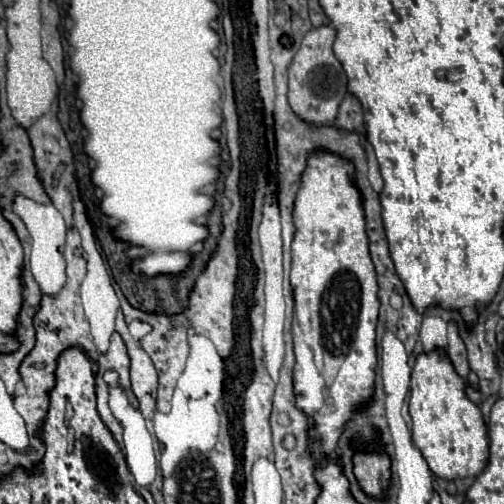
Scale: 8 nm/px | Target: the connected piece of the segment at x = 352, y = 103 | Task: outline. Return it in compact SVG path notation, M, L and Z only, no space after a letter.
M345 95L335 125L341 125L341 129L363 129L363 107L355 95Z

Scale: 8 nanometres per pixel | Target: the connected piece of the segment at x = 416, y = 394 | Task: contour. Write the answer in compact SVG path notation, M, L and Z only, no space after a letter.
M439 351L419 355L411 373L409 413L413 419L413 443L423 453L431 473L443 481L477 477L487 469L489 439L479 407L465 395L465 381L453 373Z

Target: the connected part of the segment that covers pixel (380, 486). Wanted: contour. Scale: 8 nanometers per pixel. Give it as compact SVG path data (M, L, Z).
M357 453L355 461L355 477L361 489L373 497L383 497L391 477L391 461L387 453Z

